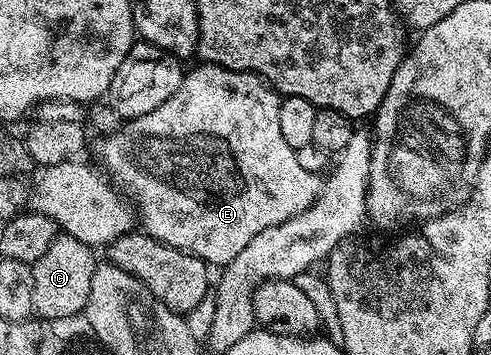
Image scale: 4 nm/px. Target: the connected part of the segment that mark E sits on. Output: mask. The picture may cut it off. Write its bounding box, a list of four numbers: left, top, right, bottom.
[100,62,324,268]

